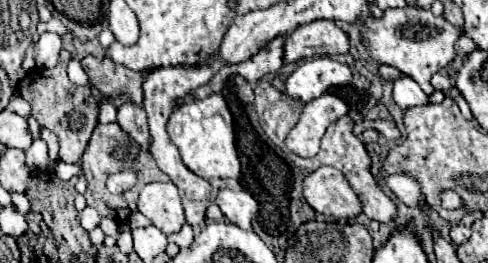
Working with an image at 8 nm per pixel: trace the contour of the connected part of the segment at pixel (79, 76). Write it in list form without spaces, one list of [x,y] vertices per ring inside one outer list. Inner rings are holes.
[[[72,59],[70,65],[68,65],[68,77],[70,77],[70,81],[76,83],[76,85],[88,85],[88,87],[90,87],[90,79],[88,79],[86,71],[82,69],[80,61],[76,61],[76,59]]]

